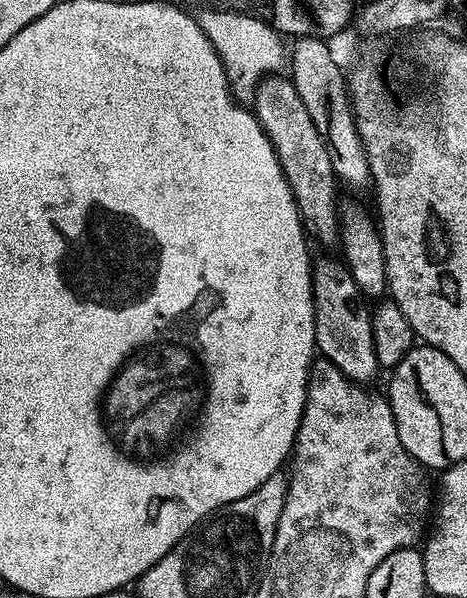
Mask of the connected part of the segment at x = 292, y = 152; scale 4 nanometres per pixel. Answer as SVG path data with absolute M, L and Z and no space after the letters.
M286 75L274 76L278 77L263 76L262 82L253 90L252 112L264 127L280 159L282 170L288 179L288 187L298 204L302 228L320 244L337 246L340 241L340 182L334 174L330 152L320 131L316 131L316 123L312 123L300 95L296 95L293 81Z

